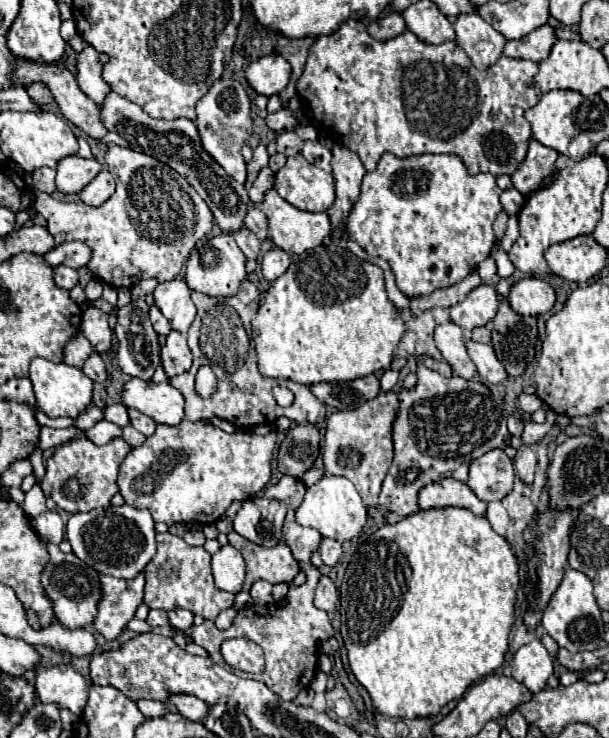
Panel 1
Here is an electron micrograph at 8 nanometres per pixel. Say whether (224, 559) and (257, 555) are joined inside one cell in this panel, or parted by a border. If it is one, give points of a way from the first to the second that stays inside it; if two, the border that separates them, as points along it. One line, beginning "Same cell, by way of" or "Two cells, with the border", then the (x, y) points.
Two cells, with the border (229, 544), (231, 544), (233, 548), (236, 548), (239, 552), (241, 552), (243, 558), (245, 559), (246, 580), (244, 581), (244, 585), (246, 587)

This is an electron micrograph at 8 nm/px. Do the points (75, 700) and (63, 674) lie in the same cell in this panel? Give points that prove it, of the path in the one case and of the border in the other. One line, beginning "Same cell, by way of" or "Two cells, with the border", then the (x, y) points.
Same cell, by way of (74, 685)

